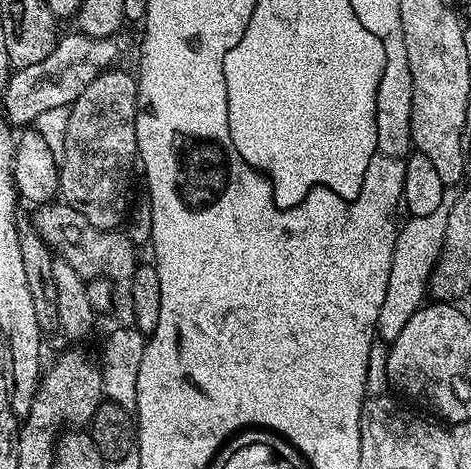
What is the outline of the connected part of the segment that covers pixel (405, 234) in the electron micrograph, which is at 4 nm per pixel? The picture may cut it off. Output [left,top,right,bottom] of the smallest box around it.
[376,216,445,343]

